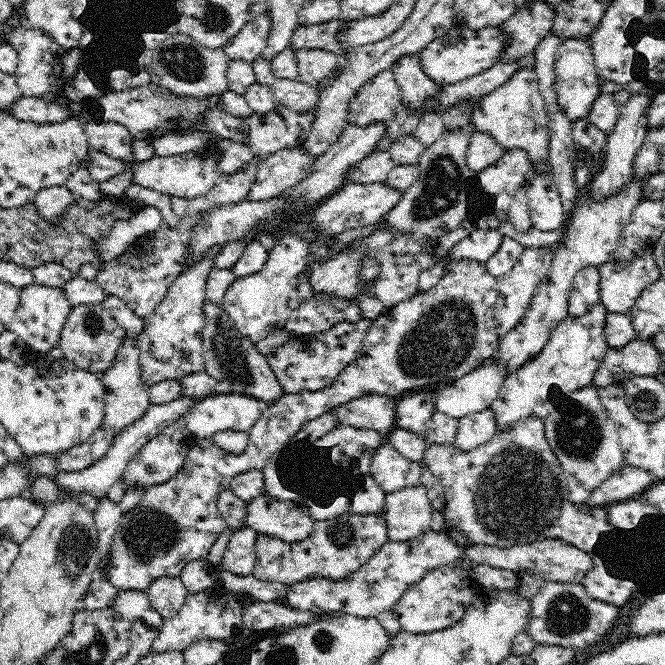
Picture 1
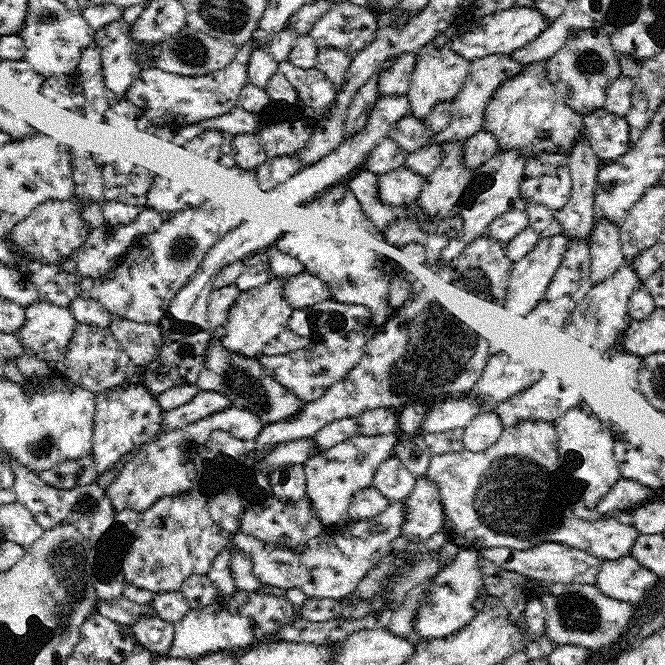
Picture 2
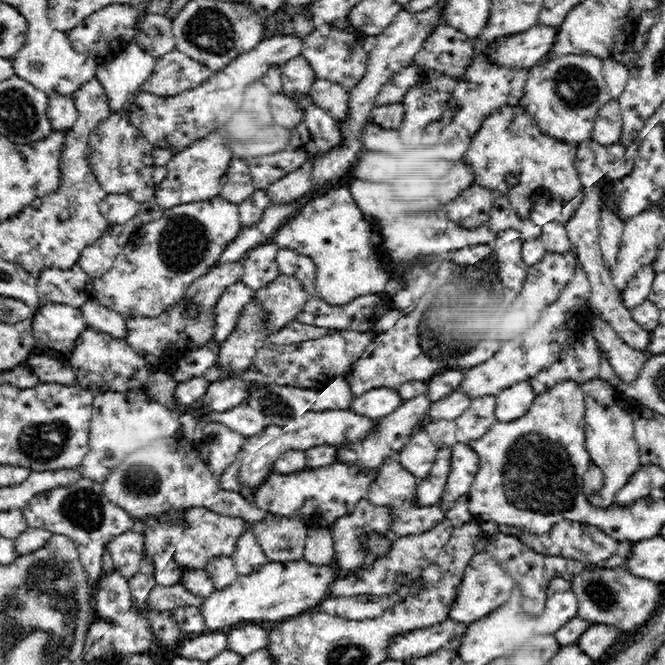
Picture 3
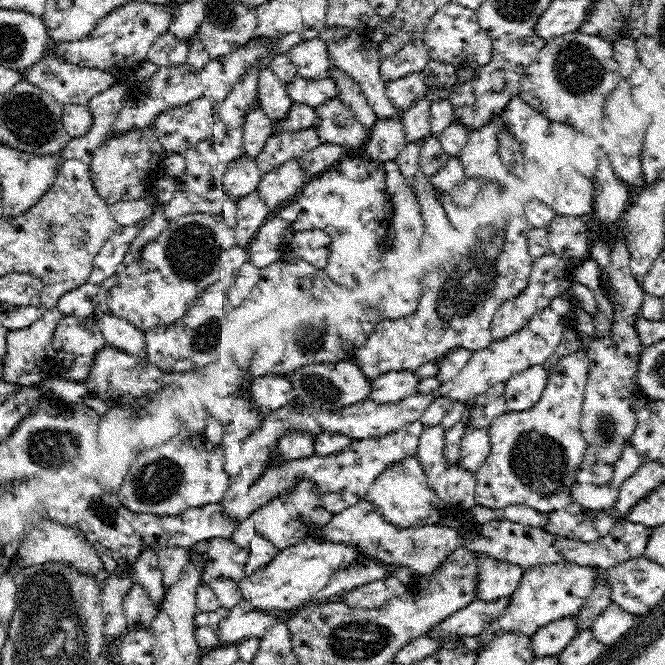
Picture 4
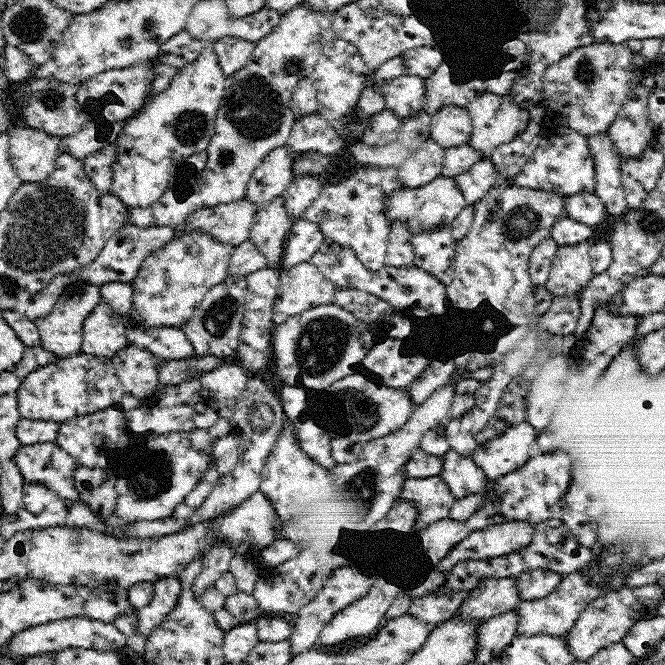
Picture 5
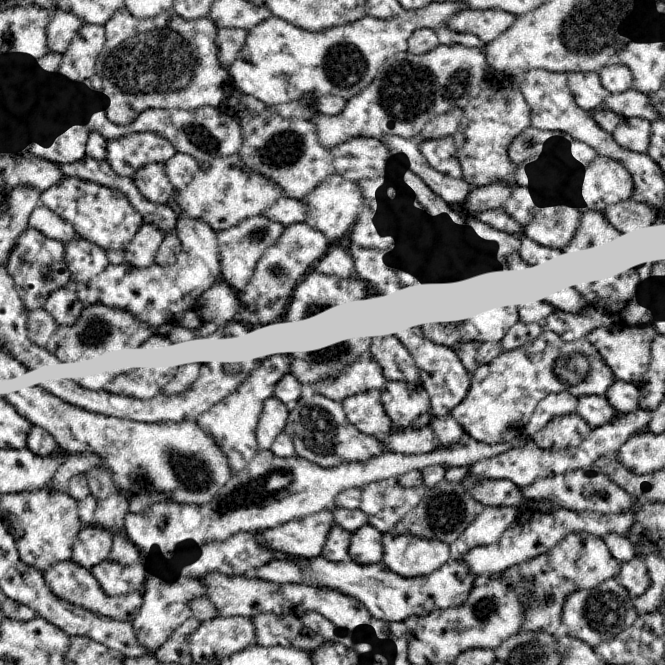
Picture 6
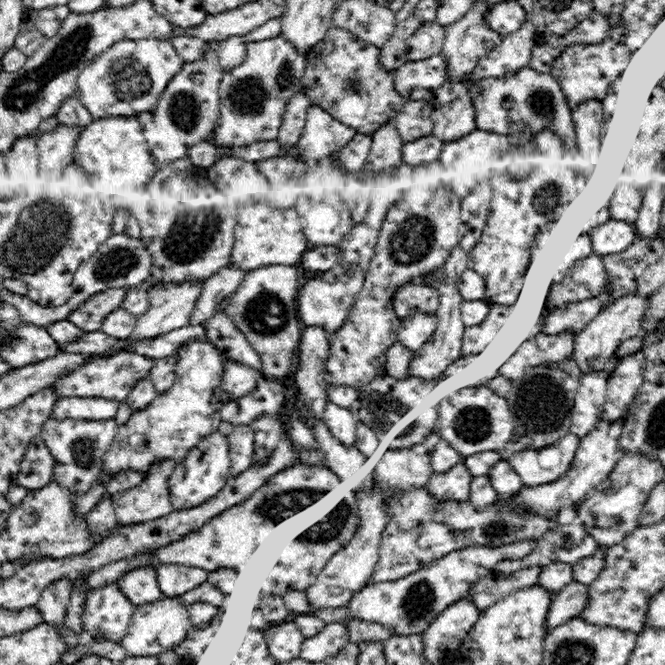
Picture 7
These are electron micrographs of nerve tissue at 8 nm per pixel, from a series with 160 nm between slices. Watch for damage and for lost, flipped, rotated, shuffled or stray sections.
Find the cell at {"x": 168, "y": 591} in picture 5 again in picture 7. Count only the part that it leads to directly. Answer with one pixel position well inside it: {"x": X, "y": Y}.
{"x": 154, "y": 628}

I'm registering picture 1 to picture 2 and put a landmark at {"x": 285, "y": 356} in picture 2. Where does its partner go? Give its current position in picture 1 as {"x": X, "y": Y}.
{"x": 291, "y": 345}

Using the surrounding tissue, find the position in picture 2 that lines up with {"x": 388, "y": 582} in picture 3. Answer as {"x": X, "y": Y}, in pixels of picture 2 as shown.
{"x": 374, "y": 599}

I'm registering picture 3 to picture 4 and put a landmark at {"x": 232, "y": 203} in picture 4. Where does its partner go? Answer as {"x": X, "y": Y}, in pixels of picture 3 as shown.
{"x": 229, "y": 221}

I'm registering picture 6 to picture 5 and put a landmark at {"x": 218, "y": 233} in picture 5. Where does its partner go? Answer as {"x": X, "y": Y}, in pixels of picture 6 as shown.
{"x": 297, "y": 167}

